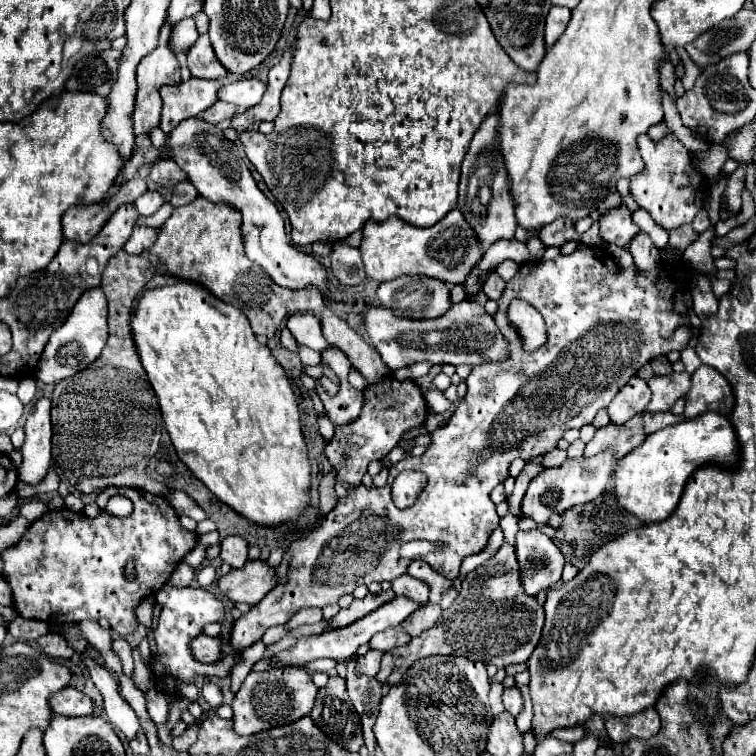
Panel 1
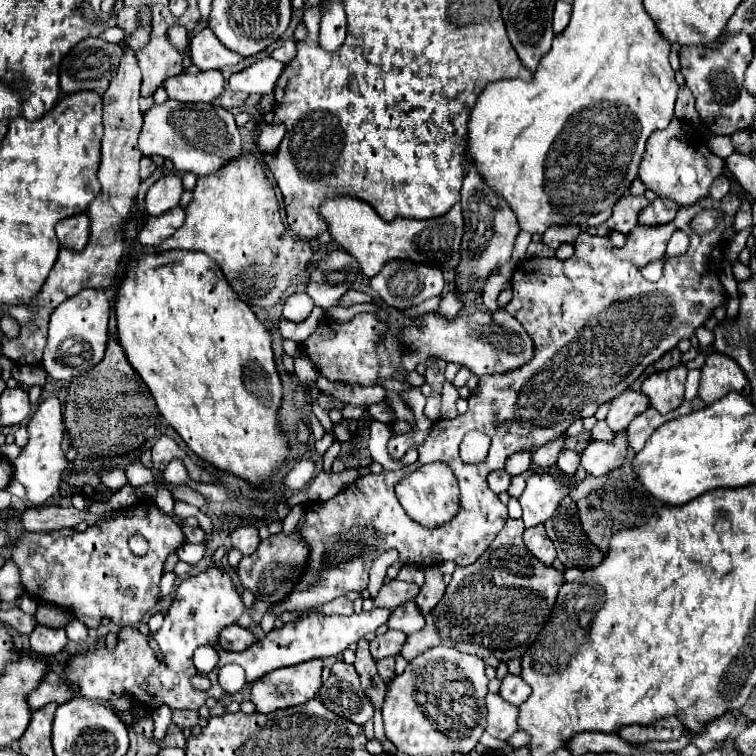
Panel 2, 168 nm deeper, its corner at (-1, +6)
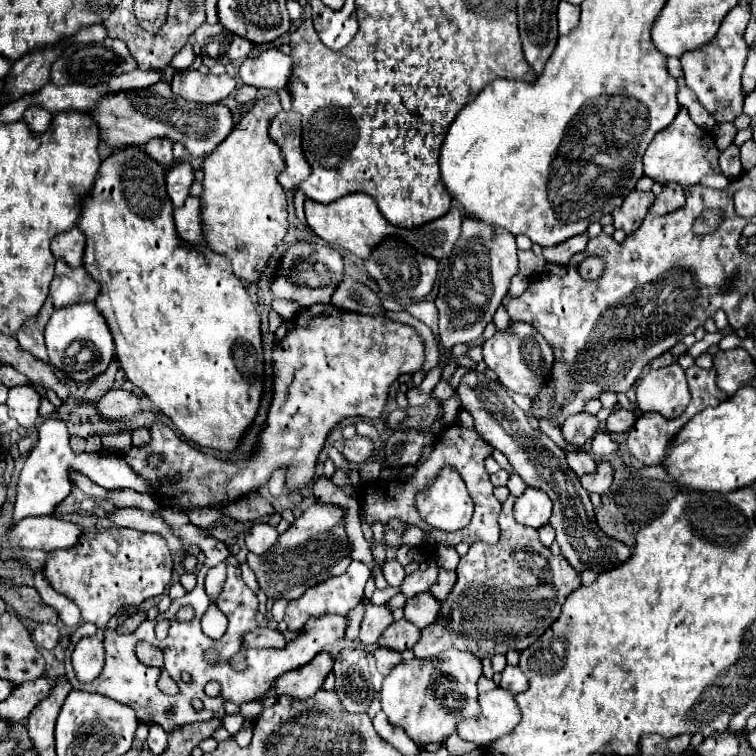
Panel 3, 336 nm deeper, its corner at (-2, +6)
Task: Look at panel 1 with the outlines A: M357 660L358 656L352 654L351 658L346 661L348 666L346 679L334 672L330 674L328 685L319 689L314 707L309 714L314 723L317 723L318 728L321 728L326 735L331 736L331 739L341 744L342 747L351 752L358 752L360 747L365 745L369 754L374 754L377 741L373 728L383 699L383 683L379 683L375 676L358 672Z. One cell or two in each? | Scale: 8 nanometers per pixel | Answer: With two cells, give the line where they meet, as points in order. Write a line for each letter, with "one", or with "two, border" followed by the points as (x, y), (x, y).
A: two, border (345, 679), (350, 702), (361, 722), (362, 737), (365, 744)

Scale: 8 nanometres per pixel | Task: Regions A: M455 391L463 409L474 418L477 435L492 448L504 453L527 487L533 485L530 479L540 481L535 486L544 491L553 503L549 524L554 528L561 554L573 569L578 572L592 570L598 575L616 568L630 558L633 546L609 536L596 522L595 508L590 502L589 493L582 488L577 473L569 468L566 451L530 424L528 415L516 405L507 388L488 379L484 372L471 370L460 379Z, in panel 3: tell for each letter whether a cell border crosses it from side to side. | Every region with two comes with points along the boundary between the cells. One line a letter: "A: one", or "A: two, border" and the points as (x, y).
A: one

